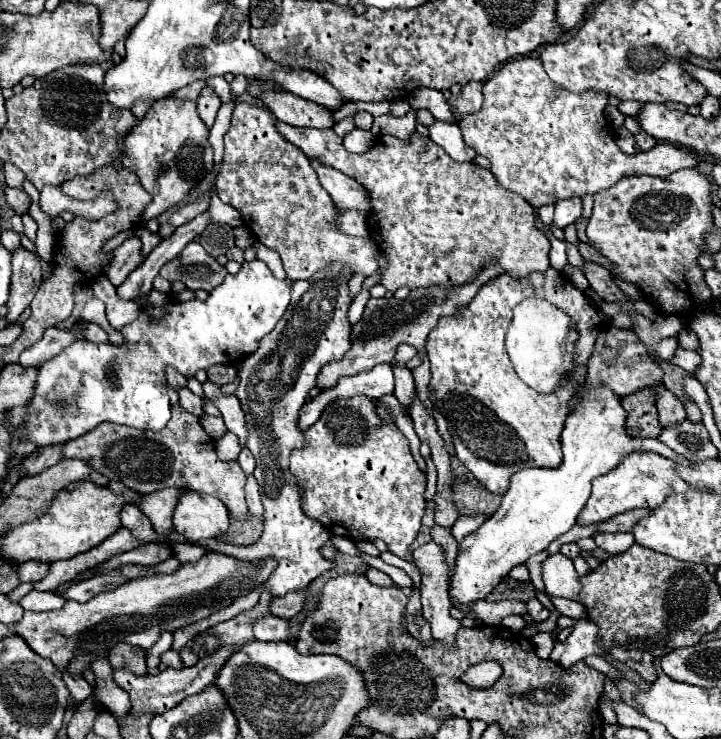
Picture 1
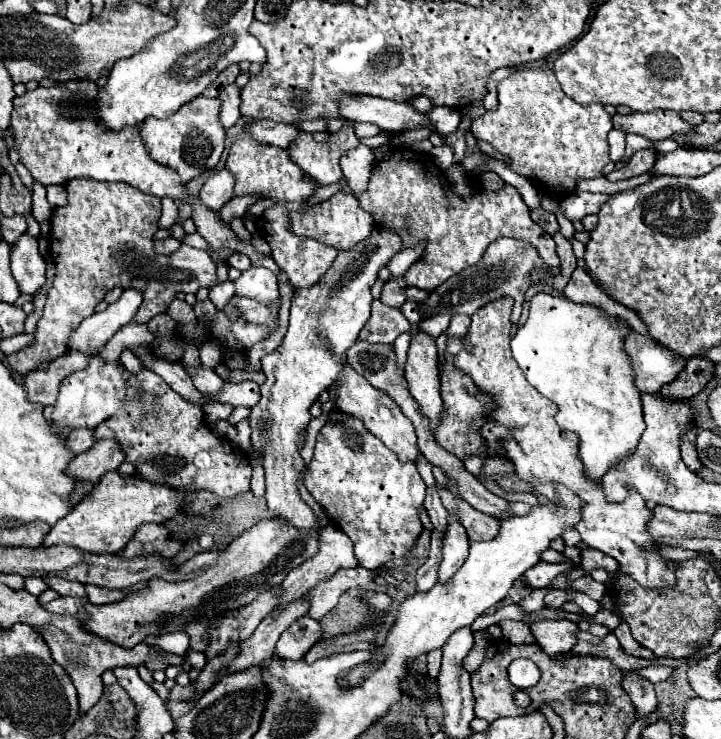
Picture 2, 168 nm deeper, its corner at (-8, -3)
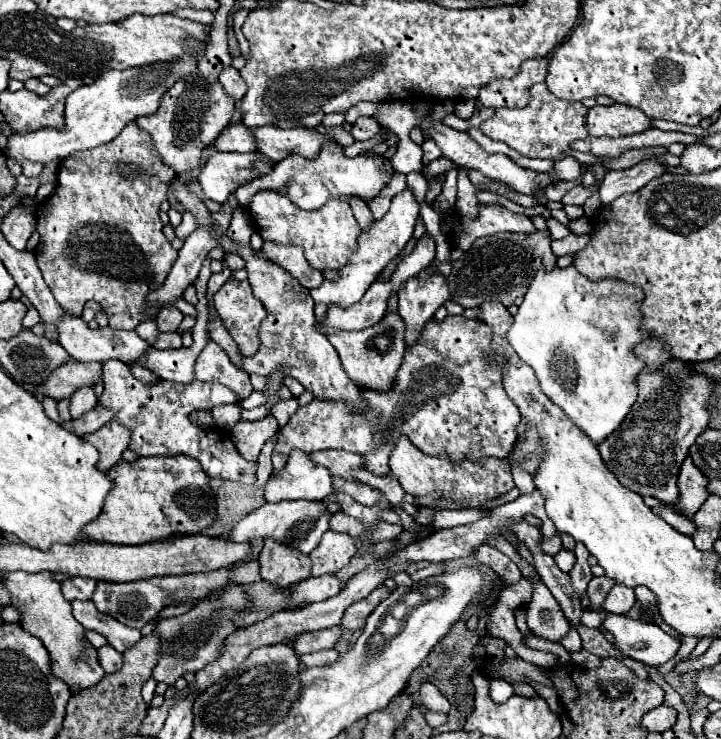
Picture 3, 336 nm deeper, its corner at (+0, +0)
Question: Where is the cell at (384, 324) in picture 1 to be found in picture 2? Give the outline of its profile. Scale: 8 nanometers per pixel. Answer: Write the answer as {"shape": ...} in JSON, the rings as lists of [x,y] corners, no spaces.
{"shape":[[[506,237],[498,239],[486,249],[484,257],[476,265],[466,267],[464,271],[460,271],[460,275],[452,275],[438,289],[434,289],[430,293],[430,297],[420,305],[420,311],[424,317],[430,317],[438,311],[474,315],[486,303],[492,303],[500,297],[512,297],[514,299],[514,313],[520,319],[524,293],[530,287],[530,273],[536,267],[550,271],[550,273],[558,273],[558,267],[546,267],[546,263],[542,263],[542,257],[538,255],[536,247],[532,247],[530,243],[520,241],[520,239],[506,239]]]}

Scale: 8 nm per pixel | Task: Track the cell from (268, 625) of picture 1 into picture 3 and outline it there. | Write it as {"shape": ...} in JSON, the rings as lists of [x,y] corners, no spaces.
{"shape":[[[328,628],[328,630],[316,630],[316,632],[304,632],[294,638],[292,648],[298,656],[306,652],[318,652],[324,648],[334,648],[334,644],[340,638],[340,628]]]}

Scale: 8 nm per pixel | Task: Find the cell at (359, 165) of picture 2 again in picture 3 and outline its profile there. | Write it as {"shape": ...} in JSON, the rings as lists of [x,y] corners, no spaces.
{"shape":[[[352,196],[352,198],[348,198],[348,204],[350,204],[350,208],[352,208],[352,212],[354,212],[356,220],[360,222],[362,230],[366,230],[366,228],[368,228],[368,226],[374,222],[372,214],[368,212],[368,206],[366,206],[366,202],[364,202],[362,198],[358,198],[358,196]]]}

